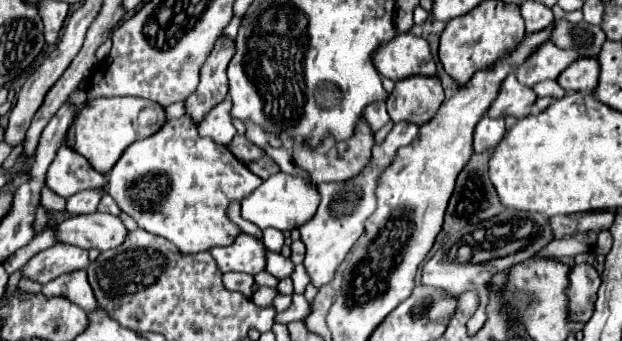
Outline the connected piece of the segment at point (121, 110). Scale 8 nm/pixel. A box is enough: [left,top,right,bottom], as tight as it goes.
[66,96,164,174]

